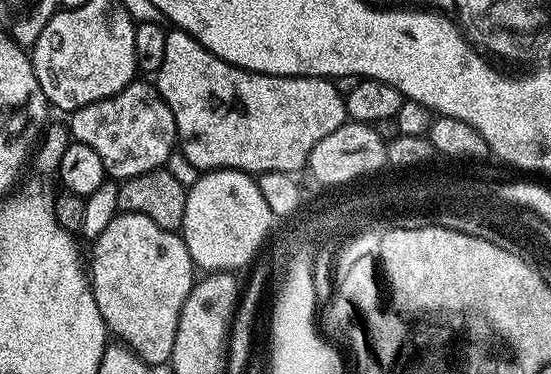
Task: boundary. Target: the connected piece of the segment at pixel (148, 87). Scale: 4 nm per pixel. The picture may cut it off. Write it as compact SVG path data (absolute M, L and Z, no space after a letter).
M141 78L134 79L119 94L111 98L103 98L99 102L91 102L91 106L83 106L75 110L67 121L69 135L78 144L91 146L99 158L103 158L106 177L120 182L130 180L139 174L153 172L156 168L168 165L169 156L178 147L177 127L175 118L167 106L167 102L161 97L152 83L144 84Z

